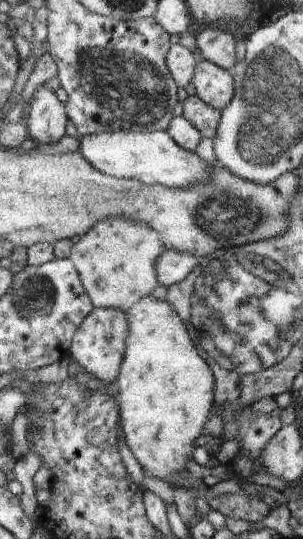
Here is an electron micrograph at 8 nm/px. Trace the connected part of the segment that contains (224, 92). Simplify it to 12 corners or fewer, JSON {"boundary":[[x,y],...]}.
{"boundary":[[209,61],[195,63],[194,95],[223,110],[233,98],[229,72]]}

